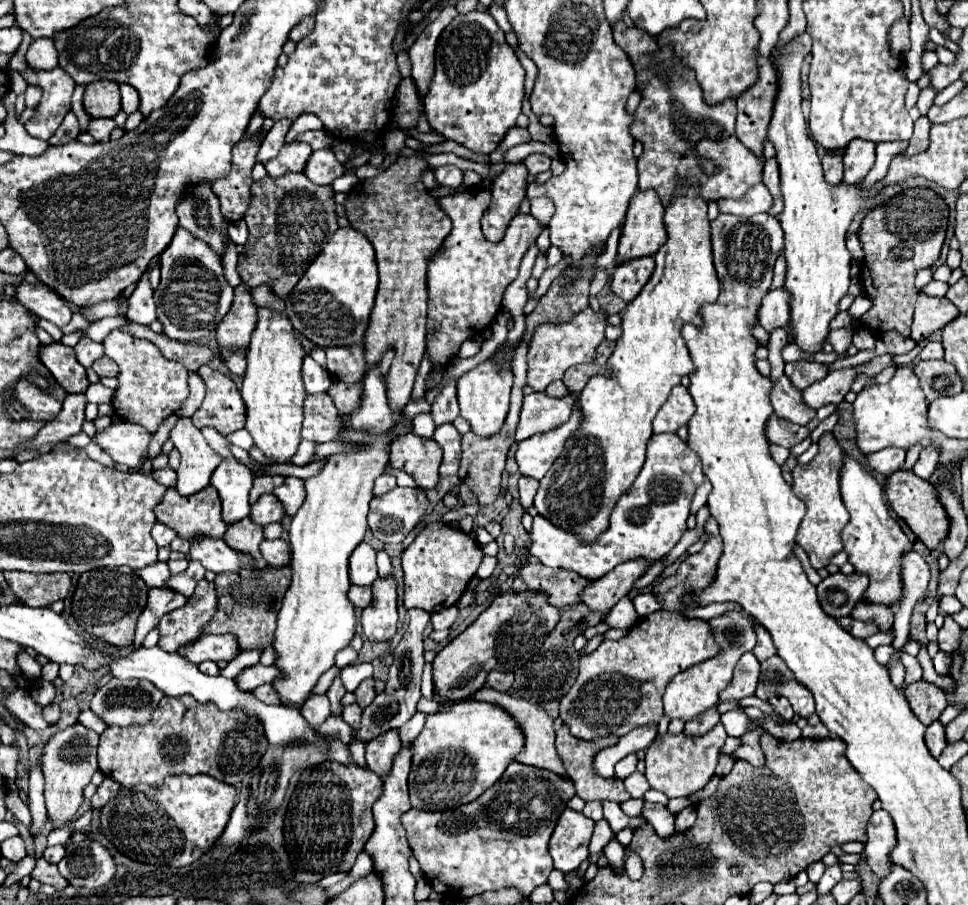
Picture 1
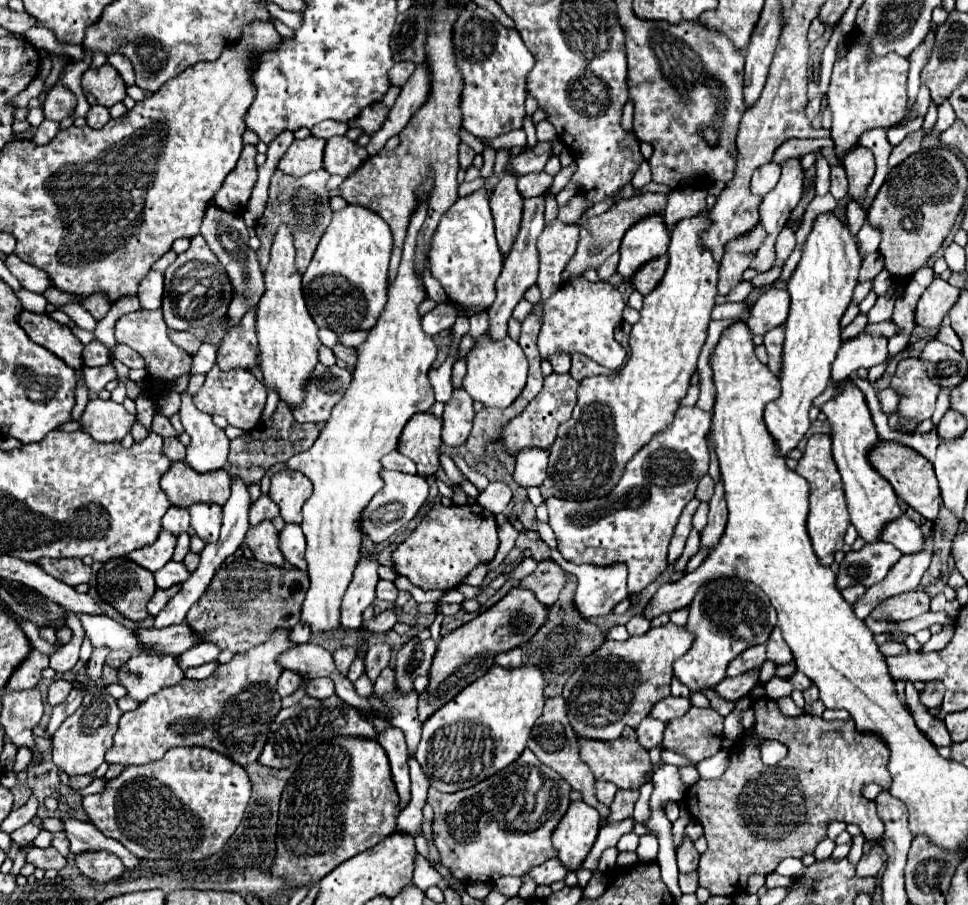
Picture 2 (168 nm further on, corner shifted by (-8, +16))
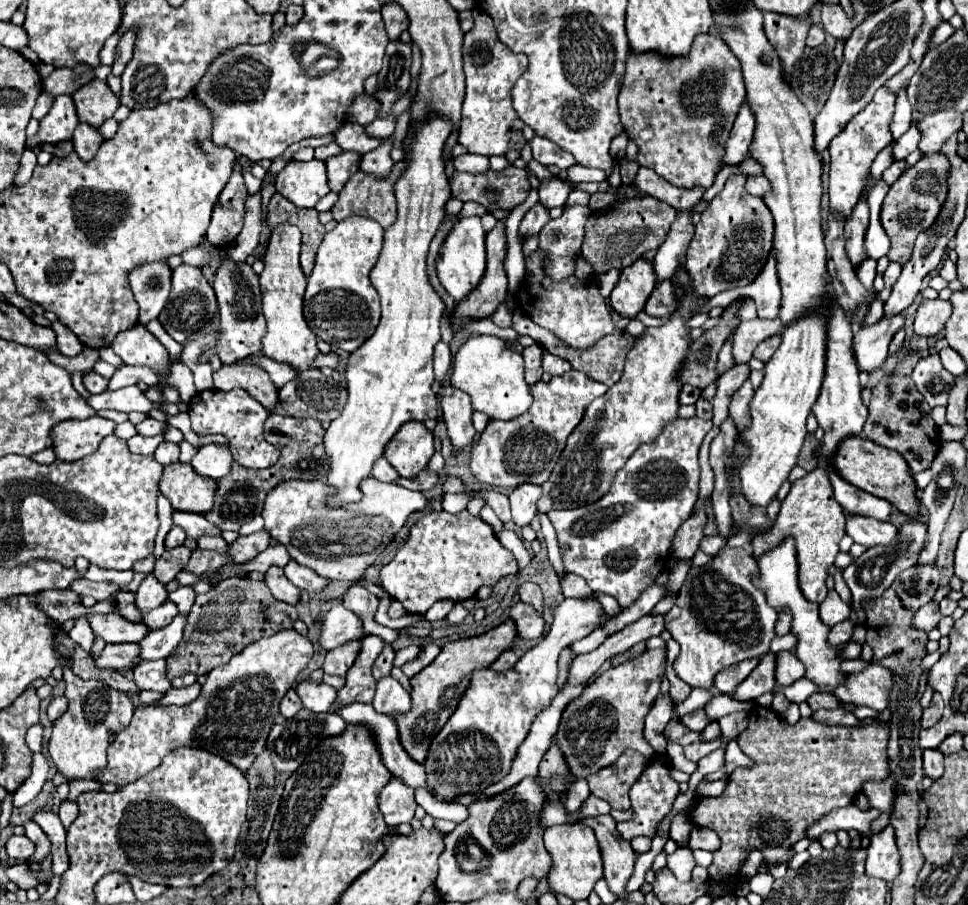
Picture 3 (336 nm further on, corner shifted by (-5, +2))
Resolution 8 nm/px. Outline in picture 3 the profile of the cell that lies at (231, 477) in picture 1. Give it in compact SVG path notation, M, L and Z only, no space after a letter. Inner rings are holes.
M177 614L169 626L159 630L149 630L143 642L139 642L143 660L167 658L175 650L175 646L181 642L185 622L187 622L187 614Z

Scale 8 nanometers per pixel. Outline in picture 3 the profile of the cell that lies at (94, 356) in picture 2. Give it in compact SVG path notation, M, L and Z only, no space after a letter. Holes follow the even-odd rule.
M89 370L83 374L83 386L91 392L91 394L101 394L107 390L107 378L99 376L97 372Z

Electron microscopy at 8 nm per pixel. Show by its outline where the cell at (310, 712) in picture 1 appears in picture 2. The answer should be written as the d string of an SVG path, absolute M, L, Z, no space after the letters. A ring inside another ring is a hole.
M314 678L306 684L306 694L318 700L324 700L334 694L334 682L330 678Z

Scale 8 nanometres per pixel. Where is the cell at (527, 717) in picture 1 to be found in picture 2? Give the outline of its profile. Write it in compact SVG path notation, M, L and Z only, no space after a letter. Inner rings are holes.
M556 696L556 698L548 698L546 700L546 706L544 706L544 714L536 720L534 728L532 728L532 736L528 740L528 748L534 750L536 758L550 766L552 770L556 770L564 780L568 780L568 784L572 786L572 790L578 790L582 792L582 800L590 806L594 806L598 812L600 812L600 820L606 822L608 814L610 814L610 808L608 806L602 806L596 796L594 796L594 776L590 772L590 768L586 768L586 764L580 760L580 748L578 748L578 736L574 734L572 726L568 724L568 718L566 718L566 704L562 700L562 696Z

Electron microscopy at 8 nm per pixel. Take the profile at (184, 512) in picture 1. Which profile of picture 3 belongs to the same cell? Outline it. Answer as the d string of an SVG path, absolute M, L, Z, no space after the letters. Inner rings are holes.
M181 462L165 466L163 468L163 476L159 480L159 492L171 502L173 510L181 510L181 512L207 514L213 508L213 504L215 504L215 490L217 490L217 482L215 480L199 478L191 470L191 464L181 464Z

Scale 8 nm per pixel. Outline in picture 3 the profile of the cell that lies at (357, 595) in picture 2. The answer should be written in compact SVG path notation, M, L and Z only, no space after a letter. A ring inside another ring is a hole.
M339 604L327 612L327 616L323 620L319 642L325 650L333 650L337 646L343 646L351 640L359 640L363 636L365 636L363 620L355 612L351 612Z

